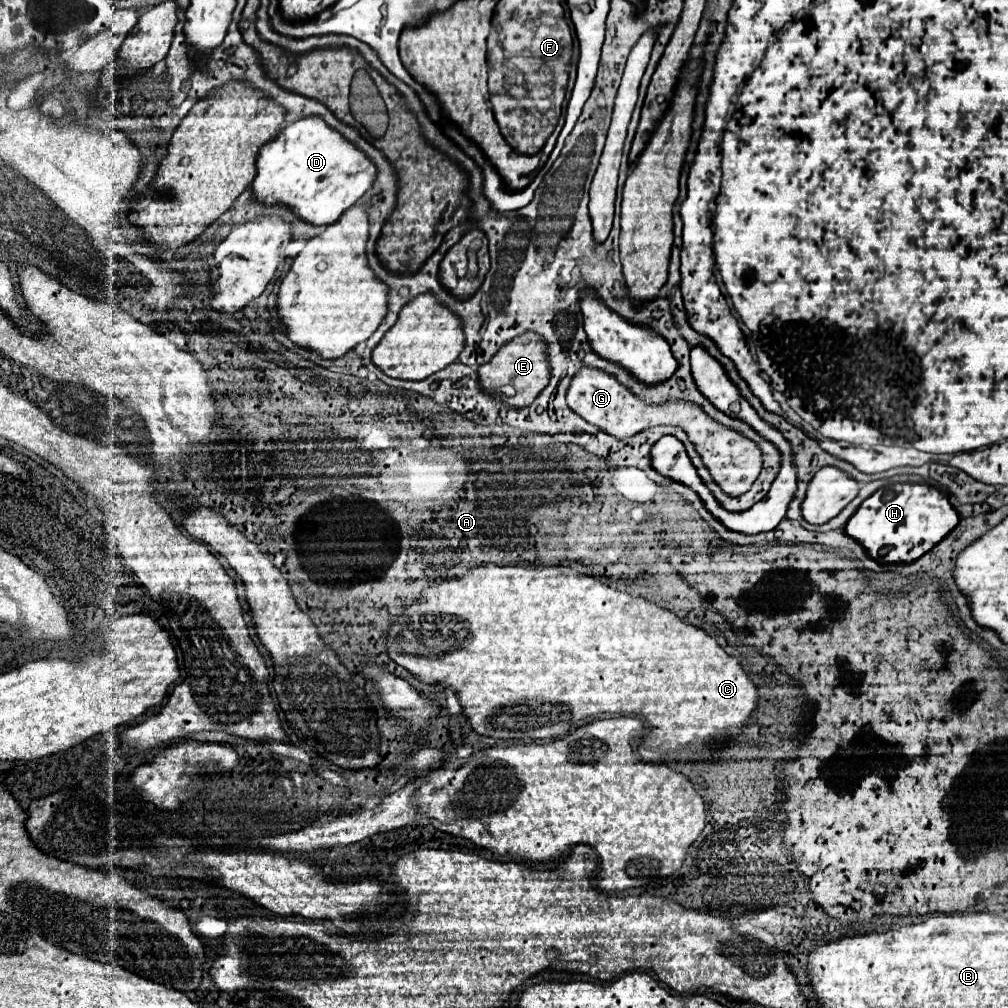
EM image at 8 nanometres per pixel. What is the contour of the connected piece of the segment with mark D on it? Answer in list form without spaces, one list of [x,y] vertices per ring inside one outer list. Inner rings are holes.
[[[304,117],[284,127],[256,157],[258,173],[250,185],[252,199],[262,205],[290,207],[310,225],[330,225],[364,195],[376,177],[374,163],[320,117]]]

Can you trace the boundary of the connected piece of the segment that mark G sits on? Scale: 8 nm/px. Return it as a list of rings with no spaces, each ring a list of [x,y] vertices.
[[[582,367],[582,371],[572,379],[566,401],[568,401],[568,407],[576,415],[580,415],[584,421],[596,425],[600,431],[604,431],[616,439],[632,437],[648,427],[656,427],[656,425],[676,425],[676,427],[684,429],[688,439],[694,443],[698,455],[702,457],[704,467],[710,471],[712,479],[730,497],[738,497],[738,495],[746,493],[752,487],[752,483],[756,481],[756,477],[760,475],[762,453],[756,447],[756,443],[752,443],[744,435],[724,427],[724,425],[716,423],[694,403],[674,401],[674,403],[666,403],[666,405],[646,405],[640,399],[636,399],[626,387],[618,385],[618,381],[612,375],[608,375],[600,369],[590,369],[590,367]]]

